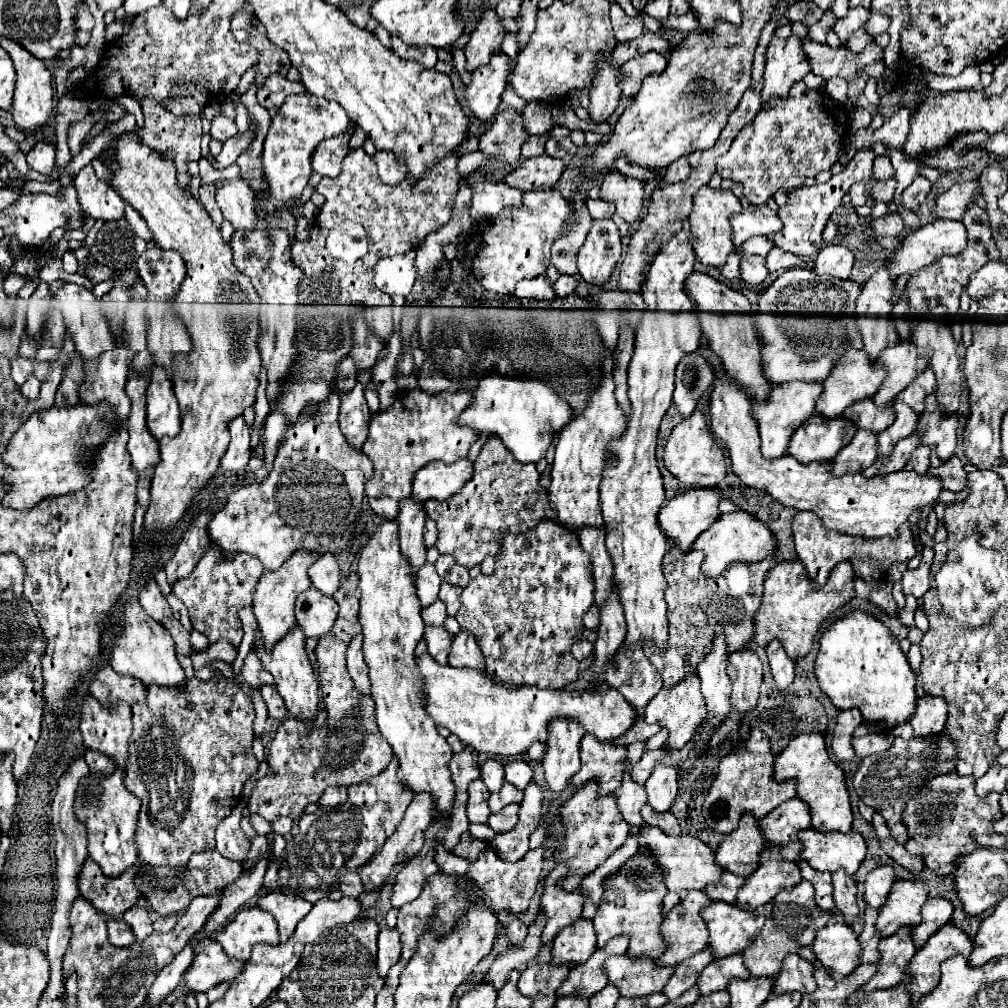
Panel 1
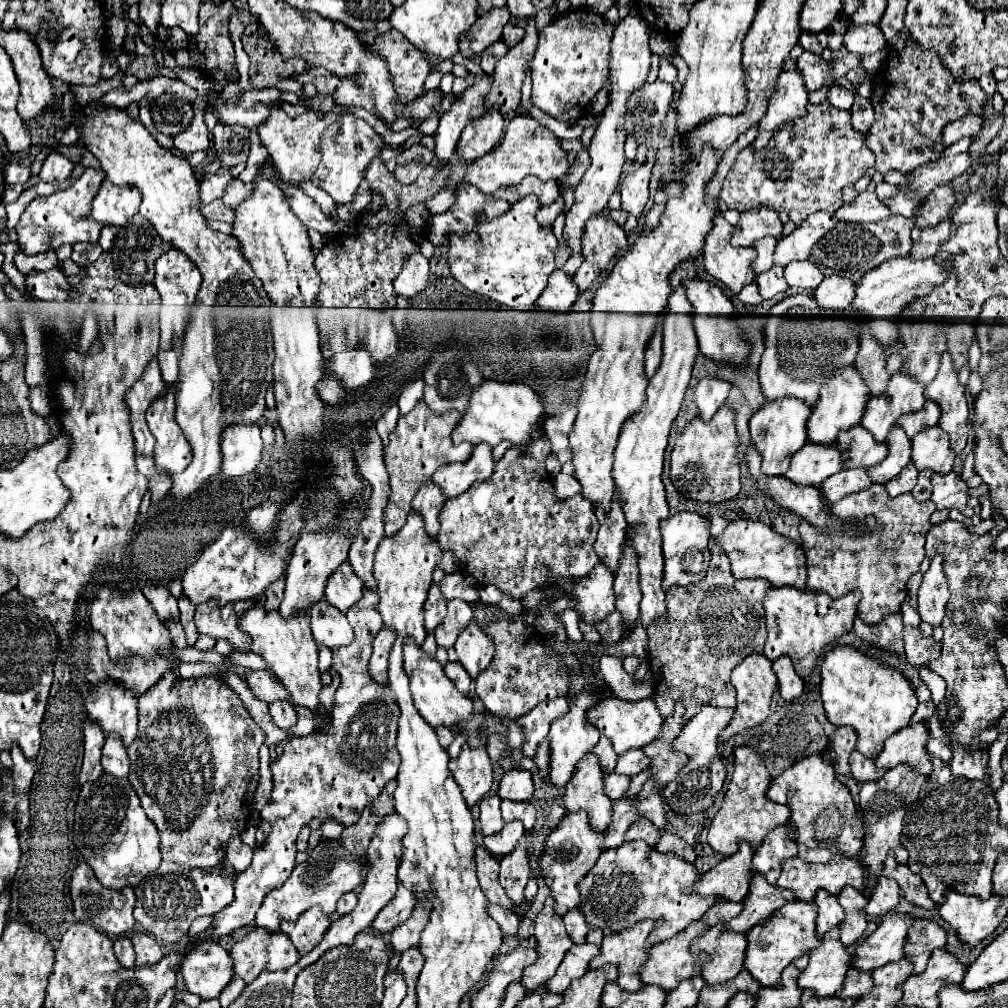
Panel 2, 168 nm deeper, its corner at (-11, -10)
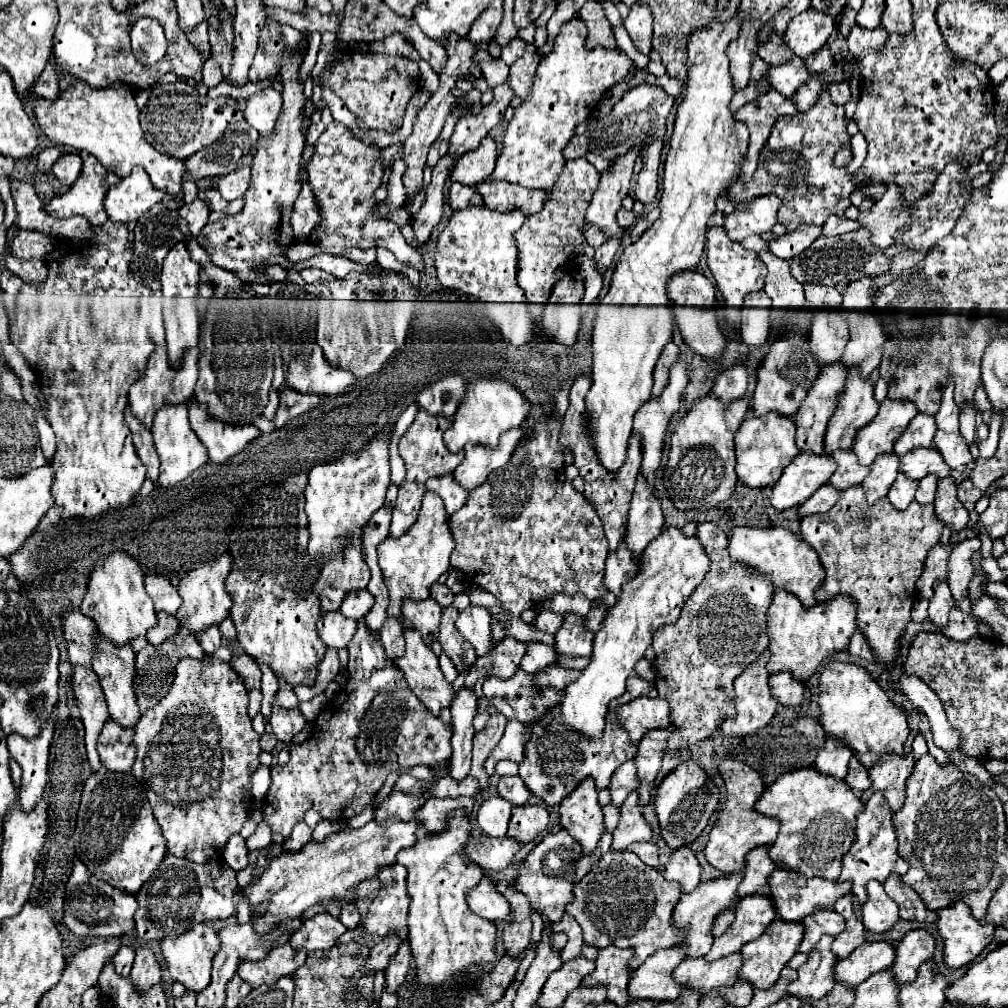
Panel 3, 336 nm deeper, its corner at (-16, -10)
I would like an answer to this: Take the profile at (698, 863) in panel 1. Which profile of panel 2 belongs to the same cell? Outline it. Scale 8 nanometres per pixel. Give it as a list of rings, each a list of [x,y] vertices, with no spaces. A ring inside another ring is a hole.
[[[643,840],[623,842],[619,848],[605,850],[599,858],[599,864],[587,872],[587,876],[579,882],[579,890],[583,892],[583,912],[591,928],[615,928],[623,930],[631,924],[637,924],[645,918],[663,918],[647,940],[647,946],[673,938],[681,932],[689,922],[699,920],[711,904],[715,904],[715,896],[701,896],[701,894],[685,894],[683,890],[695,886],[701,878],[699,870],[693,862],[669,852],[661,854],[651,848]]]

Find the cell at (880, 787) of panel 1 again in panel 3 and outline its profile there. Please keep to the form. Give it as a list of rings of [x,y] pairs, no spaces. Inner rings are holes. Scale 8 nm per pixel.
[[[872,794],[864,812],[856,814],[856,842],[852,842],[850,850],[842,858],[842,872],[836,882],[852,882],[852,894],[858,898],[860,904],[868,900],[866,884],[868,880],[880,880],[882,884],[890,878],[890,874],[904,876],[908,872],[908,864],[900,860],[896,852],[896,832],[892,828],[892,812],[884,808],[884,796]]]

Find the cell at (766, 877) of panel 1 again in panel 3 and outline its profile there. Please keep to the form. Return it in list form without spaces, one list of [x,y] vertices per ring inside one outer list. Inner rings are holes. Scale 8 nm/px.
[[[746,896],[738,902],[734,914],[736,918],[732,926],[722,936],[714,938],[712,950],[704,956],[708,962],[740,952],[746,942],[756,940],[764,928],[776,920],[776,916],[772,916],[772,904],[768,904],[768,896]]]

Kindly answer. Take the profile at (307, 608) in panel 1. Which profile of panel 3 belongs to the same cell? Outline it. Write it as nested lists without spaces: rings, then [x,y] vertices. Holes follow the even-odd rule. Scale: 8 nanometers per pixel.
[[[340,612],[322,614],[320,624],[318,624],[318,634],[320,634],[322,642],[328,648],[336,648],[336,650],[346,648],[348,642],[352,640],[354,632],[356,632],[356,620],[348,620]]]

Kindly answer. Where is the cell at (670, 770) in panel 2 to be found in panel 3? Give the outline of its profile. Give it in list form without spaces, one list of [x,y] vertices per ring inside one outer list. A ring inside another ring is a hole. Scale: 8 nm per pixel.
[[[650,730],[638,744],[638,754],[634,758],[636,762],[636,774],[638,774],[638,804],[646,806],[652,798],[652,788],[656,774],[660,770],[662,754],[664,754],[664,740],[666,734],[672,730]]]

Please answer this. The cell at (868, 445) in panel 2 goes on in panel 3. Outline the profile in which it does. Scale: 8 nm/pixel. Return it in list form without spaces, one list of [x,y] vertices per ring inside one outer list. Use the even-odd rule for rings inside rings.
[[[852,450],[850,452],[834,452],[832,458],[836,460],[838,468],[830,476],[828,484],[834,486],[838,492],[844,492],[850,486],[862,484],[864,476],[868,476],[868,466],[856,464],[856,456],[852,456]]]

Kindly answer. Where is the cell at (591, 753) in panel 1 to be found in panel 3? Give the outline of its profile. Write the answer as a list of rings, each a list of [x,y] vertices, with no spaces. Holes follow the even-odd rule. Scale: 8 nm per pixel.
[[[592,780],[580,784],[580,788],[568,794],[560,804],[560,826],[574,836],[582,846],[582,854],[588,856],[594,852],[602,832],[604,832],[604,814],[598,804],[598,792]]]

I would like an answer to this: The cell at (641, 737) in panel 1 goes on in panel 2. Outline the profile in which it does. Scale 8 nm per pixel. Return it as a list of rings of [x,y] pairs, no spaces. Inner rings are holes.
[[[639,748],[637,750],[631,750],[631,752],[625,752],[625,754],[619,754],[617,756],[617,766],[615,766],[615,772],[617,774],[627,774],[627,776],[637,776],[643,768],[647,768],[651,764],[651,758],[645,756]]]

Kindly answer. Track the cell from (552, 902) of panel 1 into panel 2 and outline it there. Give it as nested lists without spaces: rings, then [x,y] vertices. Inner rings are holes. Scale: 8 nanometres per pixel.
[[[553,896],[545,900],[543,910],[539,912],[535,920],[535,938],[537,938],[537,950],[539,950],[539,960],[523,972],[523,984],[527,992],[533,992],[537,986],[545,984],[555,970],[559,968],[565,952],[573,946],[571,936],[565,930],[563,918],[555,914],[553,910]]]

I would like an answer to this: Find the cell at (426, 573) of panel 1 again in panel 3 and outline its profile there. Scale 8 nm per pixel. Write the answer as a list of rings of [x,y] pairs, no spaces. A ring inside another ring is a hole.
[[[426,598],[420,602],[414,600],[404,600],[402,602],[402,616],[406,618],[406,622],[416,628],[424,642],[430,646],[438,636],[438,626],[440,626],[440,614],[442,608],[438,606],[438,602],[434,598]]]

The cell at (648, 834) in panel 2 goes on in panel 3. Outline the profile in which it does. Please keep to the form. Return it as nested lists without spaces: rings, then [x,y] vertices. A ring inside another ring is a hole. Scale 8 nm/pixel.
[[[646,842],[646,844],[630,844],[628,850],[634,852],[650,868],[660,868],[660,864],[658,864],[658,848],[652,842]]]

